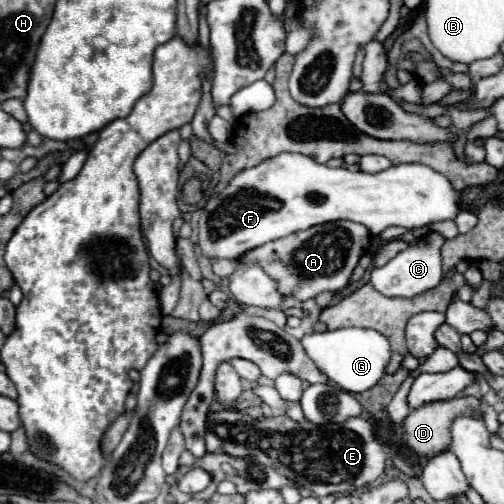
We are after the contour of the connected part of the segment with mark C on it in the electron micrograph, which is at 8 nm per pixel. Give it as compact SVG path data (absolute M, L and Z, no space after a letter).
M430 232L424 246L410 246L408 250L400 252L382 268L374 268L370 274L370 284L384 296L400 296L400 298L412 298L420 292L426 292L438 286L442 280L442 260L440 260L442 242L444 242L444 236Z

